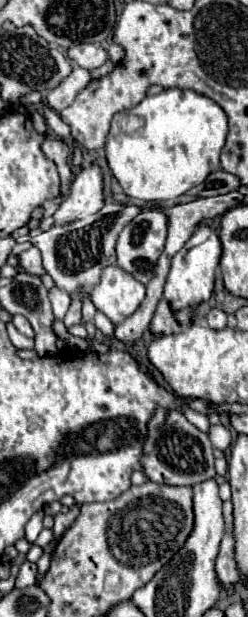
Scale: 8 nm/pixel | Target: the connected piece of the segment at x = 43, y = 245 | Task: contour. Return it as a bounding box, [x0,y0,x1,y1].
[30,202,140,292]

